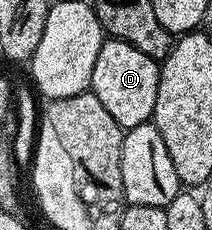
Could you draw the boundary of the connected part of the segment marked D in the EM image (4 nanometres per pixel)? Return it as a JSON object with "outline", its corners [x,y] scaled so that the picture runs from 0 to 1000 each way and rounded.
{"outline":[[[509,165],[462,217],[462,270],[443,270],[425,391],[462,443],[500,461],[519,513],[538,513],[566,557],[599,565],[712,526],[726,443],[745,426],[750,352],[755,278],[741,265],[613,200],[613,183]]]}

